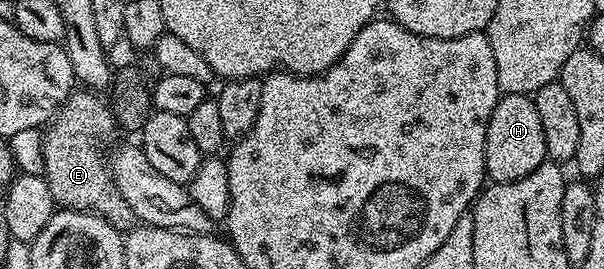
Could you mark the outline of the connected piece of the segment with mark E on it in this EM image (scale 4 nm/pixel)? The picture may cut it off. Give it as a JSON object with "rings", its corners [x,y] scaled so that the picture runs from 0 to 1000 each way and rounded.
{"rings":[[[126,331],[114,353],[113,372],[101,390],[89,439],[78,461],[71,491],[71,539],[75,576],[73,669],[83,688],[83,717],[89,747],[101,773],[114,784],[146,784],[152,799],[161,799],[194,851],[212,851],[227,825],[224,792],[209,762],[209,732],[195,717],[195,688],[189,673],[180,610],[175,602],[175,576],[166,565],[166,513],[177,487],[190,491],[194,465],[185,435],[184,394],[164,368],[164,349],[146,331]]]}

